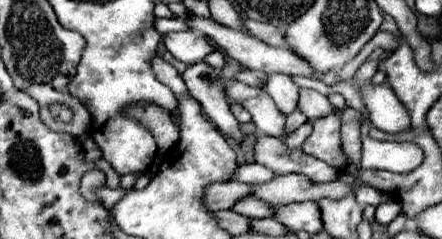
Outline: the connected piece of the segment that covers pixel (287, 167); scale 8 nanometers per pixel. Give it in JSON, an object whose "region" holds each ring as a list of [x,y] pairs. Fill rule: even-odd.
{"region":[[[259,137],[255,145],[255,161],[265,165],[277,175],[285,173],[303,173],[313,183],[329,183],[339,177],[339,171],[331,165],[305,155],[301,149],[289,149],[283,139],[277,137]]]}

